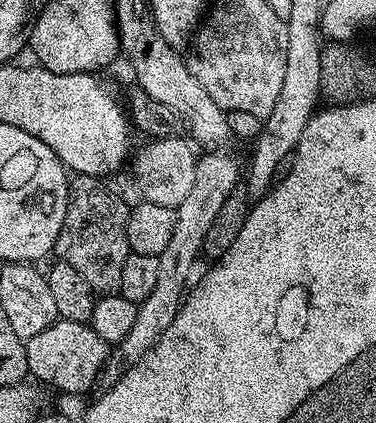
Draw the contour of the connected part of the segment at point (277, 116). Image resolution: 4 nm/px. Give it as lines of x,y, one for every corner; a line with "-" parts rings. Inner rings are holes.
286,21
289,30
287,73
284,74
282,89
271,114
264,119
261,131
256,137
255,152
245,176
245,189
250,199
261,199
273,187
281,162
290,157
300,142
306,122
317,106
321,94
321,32
317,26
293,24

